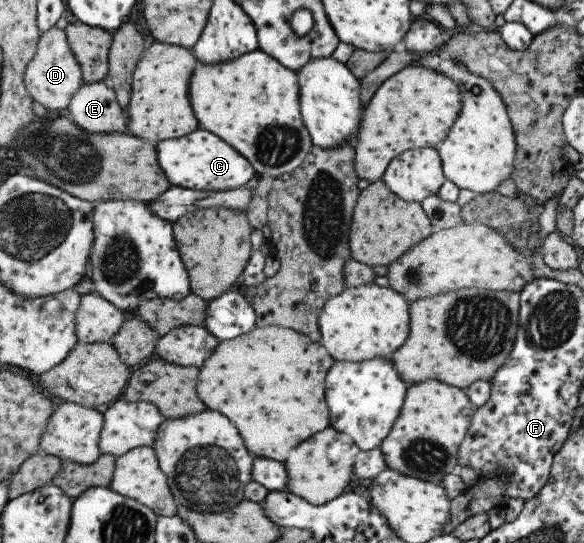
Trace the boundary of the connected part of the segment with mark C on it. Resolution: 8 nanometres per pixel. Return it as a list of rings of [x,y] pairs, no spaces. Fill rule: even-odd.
[[[204,129],[154,145],[156,160],[170,185],[195,191],[227,191],[242,187],[255,176],[250,163],[220,137]]]

